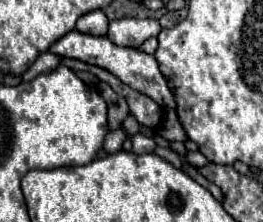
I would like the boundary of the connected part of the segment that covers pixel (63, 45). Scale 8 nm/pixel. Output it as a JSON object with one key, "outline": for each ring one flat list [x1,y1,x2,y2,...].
{"outline":[[72,30,72,32,68,32,66,36,62,36,60,40,54,42,50,46,50,52,56,54,56,56,62,56,62,58,74,58,74,60,82,60,86,64,100,66,100,68,112,72,116,78,120,78,130,88,150,96,162,108,176,108,174,90,170,88,168,78,162,74,158,60,154,56,142,52,140,48,122,48,122,46,112,44,106,36,90,36,90,34,82,34,82,32]]}

